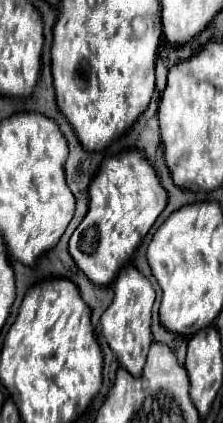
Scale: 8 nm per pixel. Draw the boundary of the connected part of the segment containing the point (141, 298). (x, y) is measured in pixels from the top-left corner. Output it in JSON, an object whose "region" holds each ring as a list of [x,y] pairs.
{"region":[[[132,265],[124,267],[118,275],[118,279],[114,281],[114,301],[112,305],[104,311],[100,325],[102,325],[102,333],[112,349],[112,353],[116,355],[118,363],[128,369],[134,377],[142,375],[142,367],[146,361],[146,353],[150,349],[152,343],[152,333],[150,333],[150,311],[154,305],[154,289],[150,285],[150,281]]]}

